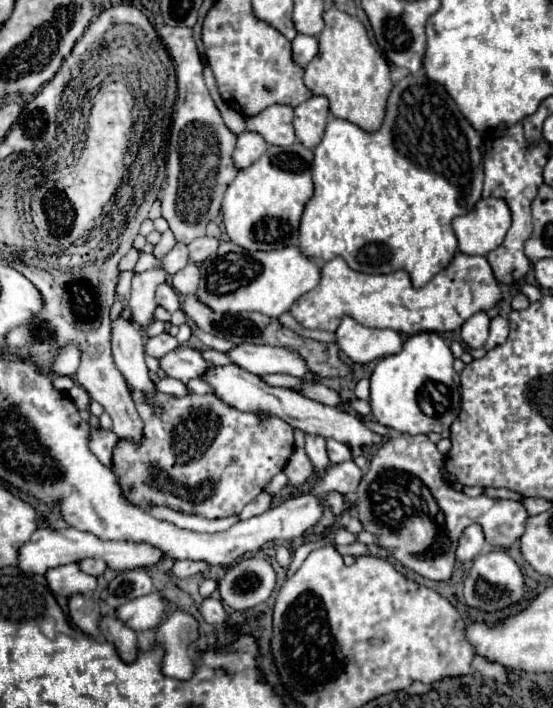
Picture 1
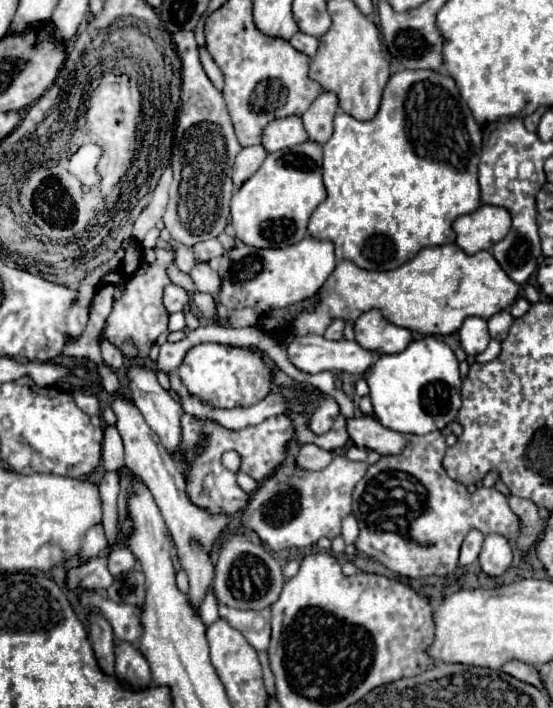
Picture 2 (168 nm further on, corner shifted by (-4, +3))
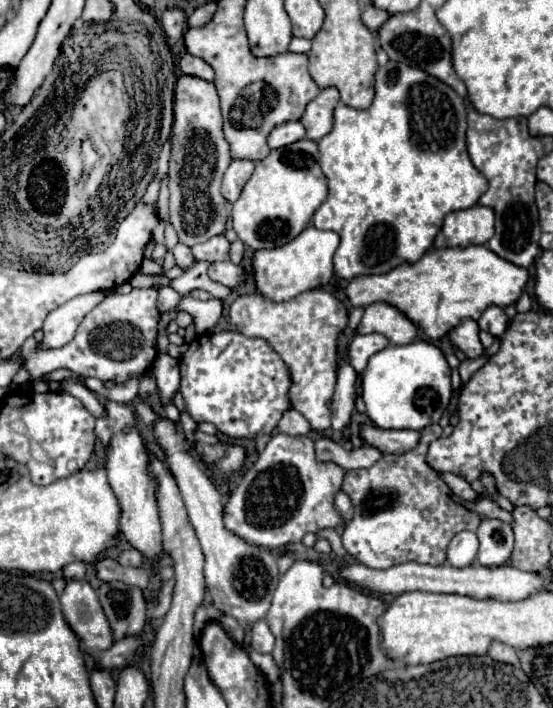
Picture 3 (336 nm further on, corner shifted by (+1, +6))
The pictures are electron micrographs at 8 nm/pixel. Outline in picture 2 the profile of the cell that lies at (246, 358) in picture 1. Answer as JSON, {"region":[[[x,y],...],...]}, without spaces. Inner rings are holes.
{"region":[[[315,334],[295,336],[287,346],[287,354],[295,368],[309,374],[317,374],[321,370],[363,374],[379,358],[379,354],[363,350],[357,342],[335,342]]]}

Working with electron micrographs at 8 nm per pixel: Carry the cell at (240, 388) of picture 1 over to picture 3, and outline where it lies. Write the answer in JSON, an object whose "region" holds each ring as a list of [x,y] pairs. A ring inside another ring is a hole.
{"region":[[[362,425],[362,439],[382,453],[402,455],[418,445],[420,431],[386,431],[374,425]]]}

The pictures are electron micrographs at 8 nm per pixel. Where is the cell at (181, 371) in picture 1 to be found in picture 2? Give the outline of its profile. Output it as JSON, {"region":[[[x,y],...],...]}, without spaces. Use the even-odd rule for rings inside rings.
{"region":[[[197,344],[193,346],[179,366],[179,378],[189,394],[197,394],[219,408],[247,408],[257,404],[265,394],[271,392],[271,370],[261,362],[261,358],[249,350],[233,348],[225,344]]]}

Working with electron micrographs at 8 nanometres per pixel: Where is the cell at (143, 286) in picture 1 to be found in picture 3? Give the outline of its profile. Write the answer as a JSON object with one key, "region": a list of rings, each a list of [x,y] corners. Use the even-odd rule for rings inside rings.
{"region":[[[132,289],[128,295],[108,295],[98,303],[78,325],[74,339],[52,351],[40,351],[34,337],[24,341],[22,355],[26,357],[24,367],[30,371],[32,381],[40,381],[44,373],[56,369],[70,369],[84,377],[98,377],[100,381],[126,383],[130,379],[140,379],[152,369],[156,359],[156,329],[160,313],[156,309],[156,289]]]}

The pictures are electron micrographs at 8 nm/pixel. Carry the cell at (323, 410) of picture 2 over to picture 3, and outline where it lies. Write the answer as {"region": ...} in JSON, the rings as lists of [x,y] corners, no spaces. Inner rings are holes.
{"region":[[[312,289],[308,293],[300,293],[300,297],[294,297],[292,301],[282,303],[268,301],[266,297],[260,297],[260,293],[240,295],[230,305],[230,321],[242,335],[262,337],[274,347],[274,351],[290,367],[292,409],[300,411],[316,431],[328,429],[338,369],[336,337],[348,323],[348,311],[336,299],[336,295],[322,289]]]}

